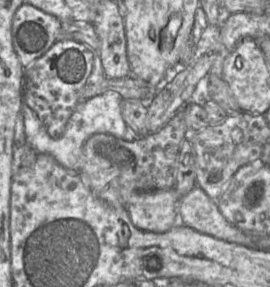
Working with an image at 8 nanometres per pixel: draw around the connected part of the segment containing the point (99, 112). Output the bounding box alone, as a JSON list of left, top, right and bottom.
[21,91,136,172]

